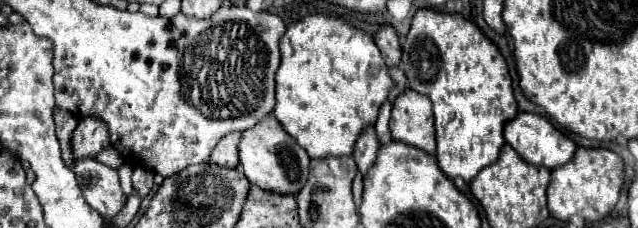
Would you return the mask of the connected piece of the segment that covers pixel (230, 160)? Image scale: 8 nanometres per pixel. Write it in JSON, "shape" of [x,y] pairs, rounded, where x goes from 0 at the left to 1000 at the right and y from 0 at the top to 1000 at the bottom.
{"shape":[[[357,583],[348,601],[329,671],[329,715],[364,741],[373,724],[373,583]]]}

